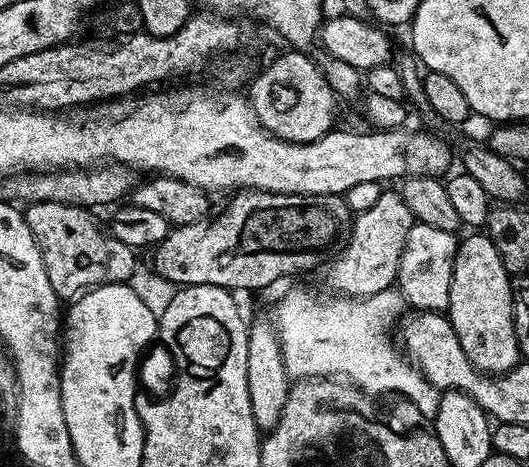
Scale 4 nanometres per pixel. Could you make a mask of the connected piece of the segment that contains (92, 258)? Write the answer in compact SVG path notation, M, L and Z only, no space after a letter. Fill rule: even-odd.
M44 201L29 204L24 214L28 229L32 229L32 237L42 251L48 281L59 300L73 301L97 287L133 280L135 248L116 241L103 224L102 227L98 224L93 210L71 203Z

